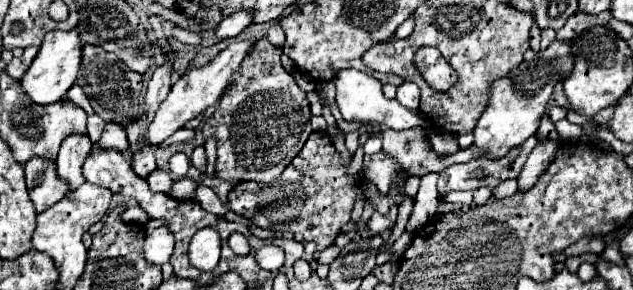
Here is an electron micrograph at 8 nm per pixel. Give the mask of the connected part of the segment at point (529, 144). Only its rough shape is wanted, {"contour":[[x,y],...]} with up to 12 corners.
{"contour":[[537,138],[501,159],[481,157],[439,172],[439,202],[453,190],[517,178]]}

